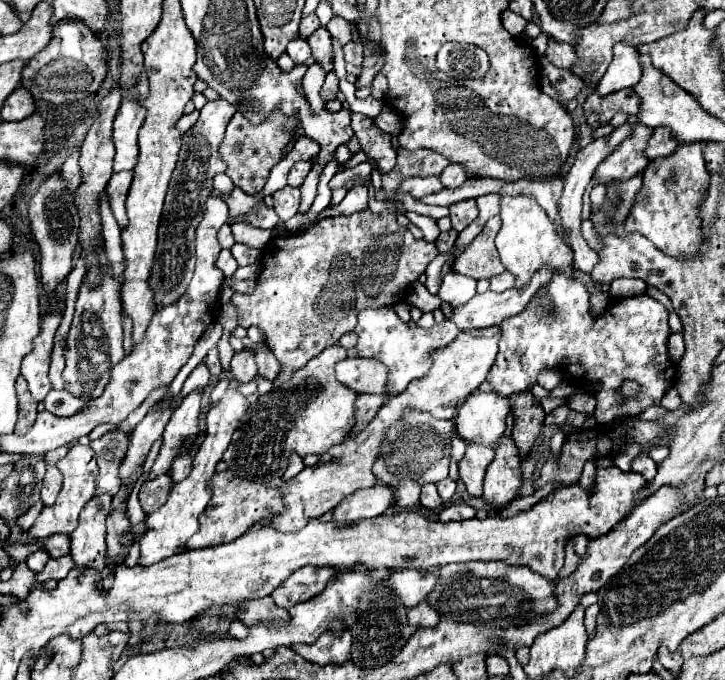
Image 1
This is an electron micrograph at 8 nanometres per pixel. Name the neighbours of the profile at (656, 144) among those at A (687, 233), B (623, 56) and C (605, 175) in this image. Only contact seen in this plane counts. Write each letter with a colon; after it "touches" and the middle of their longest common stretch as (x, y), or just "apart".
A: touches (665, 155)
B: apart
C: touches (644, 145)

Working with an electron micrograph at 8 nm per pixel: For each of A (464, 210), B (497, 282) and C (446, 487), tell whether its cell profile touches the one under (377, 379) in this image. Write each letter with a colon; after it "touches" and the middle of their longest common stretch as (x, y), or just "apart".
A: apart
B: apart
C: apart

